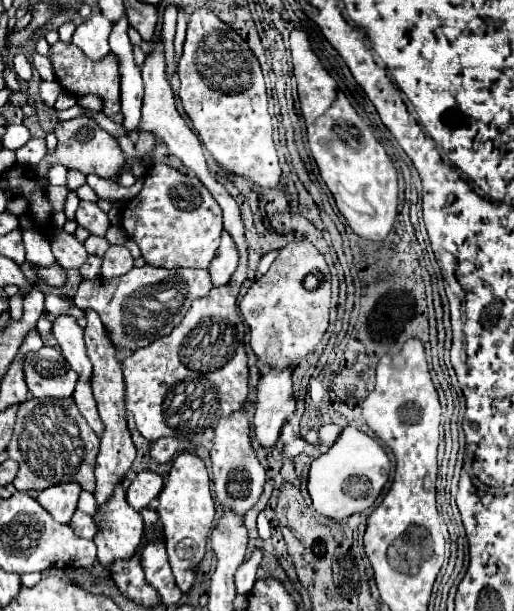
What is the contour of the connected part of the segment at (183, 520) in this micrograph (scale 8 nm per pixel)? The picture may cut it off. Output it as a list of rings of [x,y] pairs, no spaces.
[[[181,453],[175,457],[173,467],[167,475],[163,491],[159,493],[159,521],[163,523],[163,535],[169,553],[169,565],[173,569],[175,581],[183,593],[187,593],[195,579],[195,567],[205,555],[205,543],[213,527],[215,503],[209,489],[209,477],[205,463],[195,453]]]

